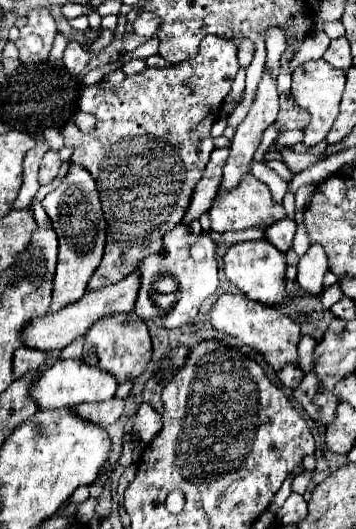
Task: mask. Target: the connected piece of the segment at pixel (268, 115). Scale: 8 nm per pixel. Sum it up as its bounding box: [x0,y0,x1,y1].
[219,72,279,196]

